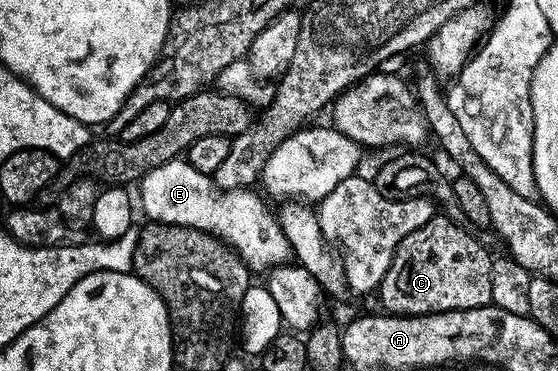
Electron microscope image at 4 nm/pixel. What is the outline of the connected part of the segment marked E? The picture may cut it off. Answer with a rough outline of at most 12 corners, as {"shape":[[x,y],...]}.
{"shape":[[183,158],[145,173],[148,221],[210,232],[252,273],[292,259],[258,191]]}

